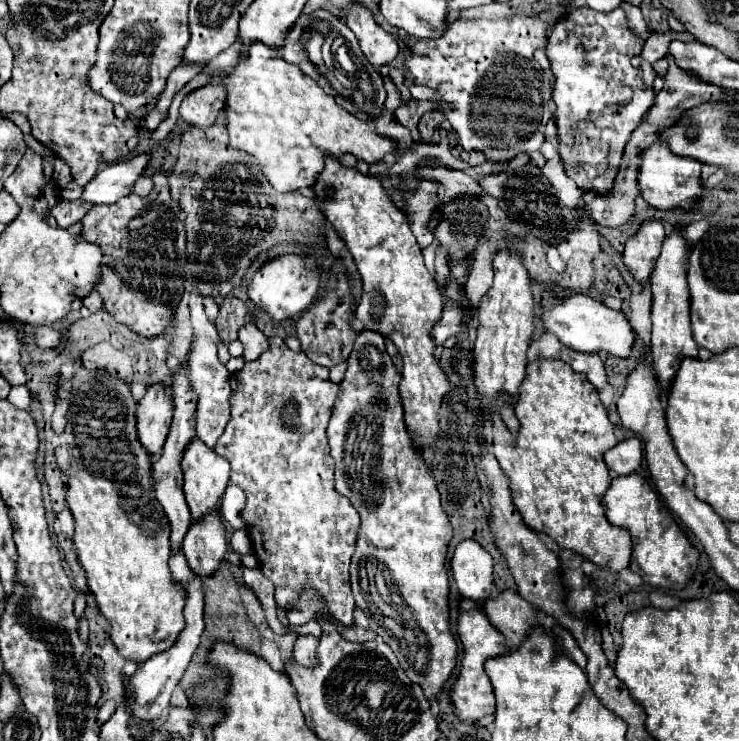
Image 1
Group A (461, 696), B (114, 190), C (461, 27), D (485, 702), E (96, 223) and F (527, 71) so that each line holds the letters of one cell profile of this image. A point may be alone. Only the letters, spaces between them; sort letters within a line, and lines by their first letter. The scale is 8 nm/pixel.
A D
B
C F
E

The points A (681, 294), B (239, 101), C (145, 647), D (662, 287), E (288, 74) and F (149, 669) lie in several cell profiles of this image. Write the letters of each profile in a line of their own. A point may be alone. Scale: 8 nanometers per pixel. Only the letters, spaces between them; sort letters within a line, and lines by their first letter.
A D
B E
C
F

